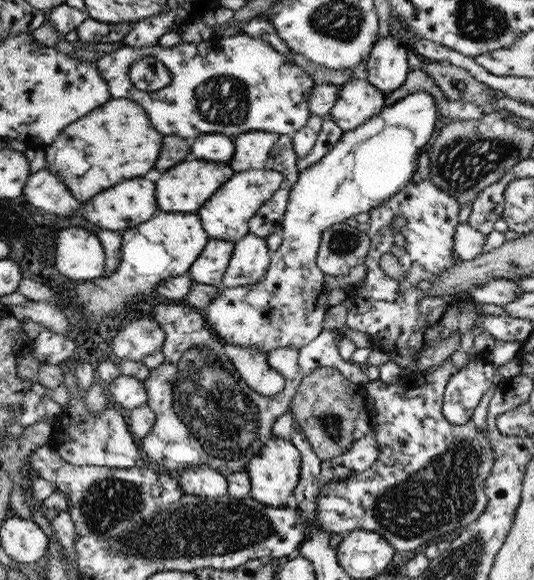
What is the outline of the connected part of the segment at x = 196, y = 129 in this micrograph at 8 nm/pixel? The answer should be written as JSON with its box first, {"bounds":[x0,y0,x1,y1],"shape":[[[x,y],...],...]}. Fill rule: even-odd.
{"bounds":[97,32,315,140],"shape":[[[242,32],[238,36],[214,36],[210,40],[200,41],[196,44],[187,44],[184,42],[168,48],[164,48],[159,46],[159,44],[156,44],[155,46],[139,48],[135,51],[133,47],[123,45],[115,51],[100,55],[100,58],[98,58],[97,61],[97,67],[100,70],[100,74],[103,75],[103,78],[107,80],[108,87],[110,87],[111,90],[112,99],[131,99],[137,104],[140,104],[140,106],[144,108],[144,111],[148,111],[147,115],[152,115],[152,123],[156,123],[156,127],[160,127],[160,129],[158,130],[162,131],[164,135],[168,136],[178,136],[191,140],[197,138],[202,134],[219,133],[230,136],[234,139],[236,136],[238,136],[238,134],[246,131],[264,131],[277,133],[278,135],[292,135],[296,133],[296,131],[301,130],[304,126],[306,126],[308,123],[308,118],[312,117],[312,113],[308,111],[308,100],[310,99],[310,92],[312,92],[312,88],[314,88],[315,85],[312,77],[308,75],[308,72],[304,71],[302,67],[299,67],[296,64],[290,62],[288,60],[288,57],[284,57],[282,53],[276,51],[276,49],[272,47],[271,44],[266,43],[266,41],[260,39],[259,37],[248,37],[244,34],[244,32]],[[146,55],[150,57],[156,57],[156,59],[160,60],[168,68],[168,70],[170,70],[170,73],[172,74],[172,81],[170,81],[170,85],[163,87],[158,91],[150,92],[136,89],[135,84],[132,83],[128,63],[132,58]]]}

